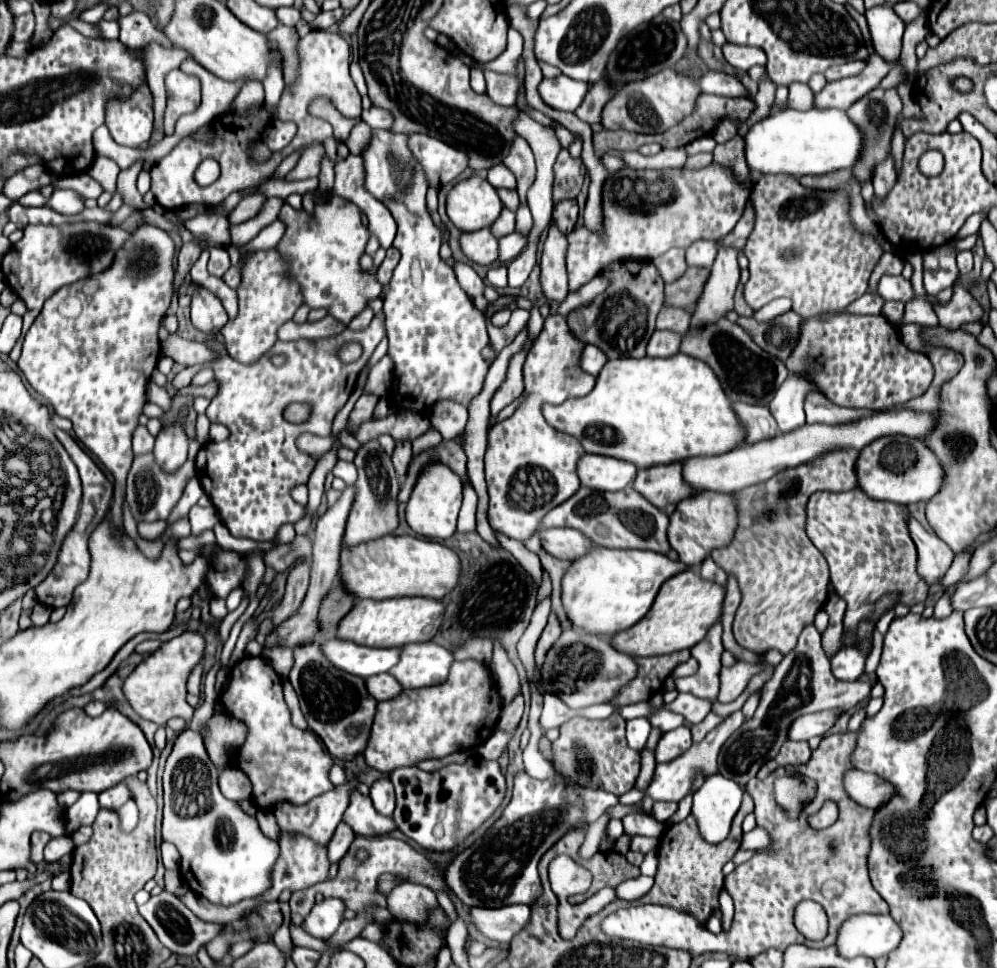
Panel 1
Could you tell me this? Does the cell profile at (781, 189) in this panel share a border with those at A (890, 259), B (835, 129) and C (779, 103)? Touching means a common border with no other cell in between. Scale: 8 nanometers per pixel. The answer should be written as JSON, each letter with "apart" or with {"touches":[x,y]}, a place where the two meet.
{"A":{"touches":[872,270]},"B":{"touches":[778,173]},"C":"apart"}

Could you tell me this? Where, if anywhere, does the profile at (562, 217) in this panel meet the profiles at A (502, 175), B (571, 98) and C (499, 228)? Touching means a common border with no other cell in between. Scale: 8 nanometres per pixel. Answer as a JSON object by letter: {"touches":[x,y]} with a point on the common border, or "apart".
{"A":"apart","B":"apart","C":"apart"}

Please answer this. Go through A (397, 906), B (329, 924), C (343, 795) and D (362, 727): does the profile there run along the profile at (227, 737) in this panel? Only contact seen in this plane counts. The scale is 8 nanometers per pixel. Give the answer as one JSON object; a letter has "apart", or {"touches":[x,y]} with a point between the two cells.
{"A":"apart","B":"apart","C":"apart","D":"apart"}

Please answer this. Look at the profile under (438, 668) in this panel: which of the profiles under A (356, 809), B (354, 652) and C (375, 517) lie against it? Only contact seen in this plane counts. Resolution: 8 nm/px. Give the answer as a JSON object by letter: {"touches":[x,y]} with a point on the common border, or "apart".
{"A":"apart","B":{"touches":[398,660]},"C":"apart"}

